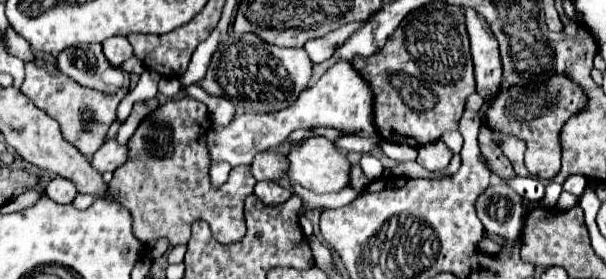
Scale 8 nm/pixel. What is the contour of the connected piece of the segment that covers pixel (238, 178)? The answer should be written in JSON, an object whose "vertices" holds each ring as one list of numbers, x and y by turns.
{"vertices":[[183,98,183,100,169,100,161,104,151,116,147,116,137,132,131,136,129,144,129,160,117,168,113,174,113,180,107,184,107,196,109,200,129,208,133,212,135,222,135,236,143,242,155,242,159,238,167,238,171,246,187,244,191,236,191,224,195,220,205,220,211,226,213,238,221,244,235,244,245,236,245,198,253,194,255,176,251,172,251,166,237,166,231,170,229,180,221,188,211,188,209,184,209,154,205,148,205,134,211,128,207,108,205,104,197,102,195,98]]}

